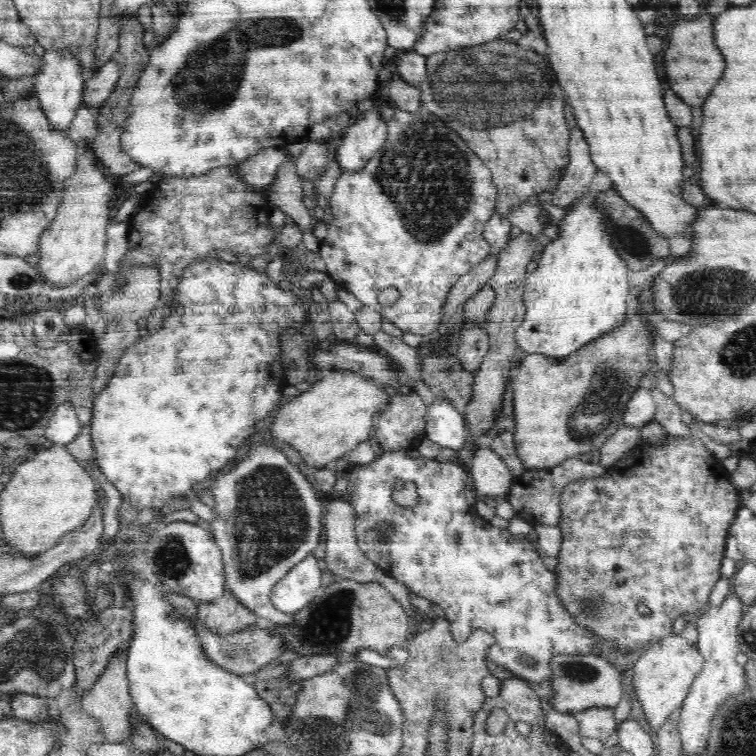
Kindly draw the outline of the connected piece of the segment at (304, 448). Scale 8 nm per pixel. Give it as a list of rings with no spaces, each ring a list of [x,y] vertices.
[[[331,372],[330,375],[317,381],[309,390],[294,396],[288,404],[282,406],[270,424],[271,436],[290,444],[300,455],[308,467],[325,468],[330,462],[342,459],[349,451],[354,450],[360,442],[369,441],[379,416],[388,408],[389,395],[386,390],[371,379],[361,378],[356,373]]]

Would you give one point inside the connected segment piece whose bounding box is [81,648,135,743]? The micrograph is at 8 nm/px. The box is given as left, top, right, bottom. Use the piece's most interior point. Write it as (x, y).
(108, 700)

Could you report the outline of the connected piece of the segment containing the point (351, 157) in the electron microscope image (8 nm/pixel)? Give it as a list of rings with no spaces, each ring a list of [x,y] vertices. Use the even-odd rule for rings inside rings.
[[[372,108],[361,114],[355,115],[354,120],[341,134],[340,145],[336,150],[336,163],[341,168],[341,172],[358,172],[374,153],[384,146],[387,137],[387,123],[380,118],[378,108]]]

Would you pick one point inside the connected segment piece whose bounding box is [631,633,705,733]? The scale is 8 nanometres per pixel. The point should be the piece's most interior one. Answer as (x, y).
(664, 672)

